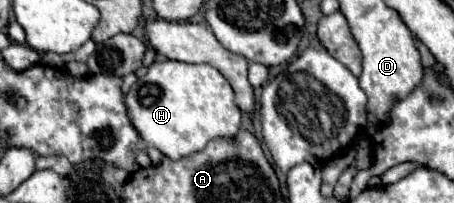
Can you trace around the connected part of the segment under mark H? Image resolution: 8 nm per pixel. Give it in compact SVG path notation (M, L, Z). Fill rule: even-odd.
M154 61L144 77L134 83L126 95L126 107L128 115L132 119L132 125L138 129L144 145L156 147L170 159L188 157L194 151L202 151L210 139L228 139L234 141L236 133L242 127L242 111L234 103L234 89L230 83L218 73L218 69L210 65L190 65L182 61Z

